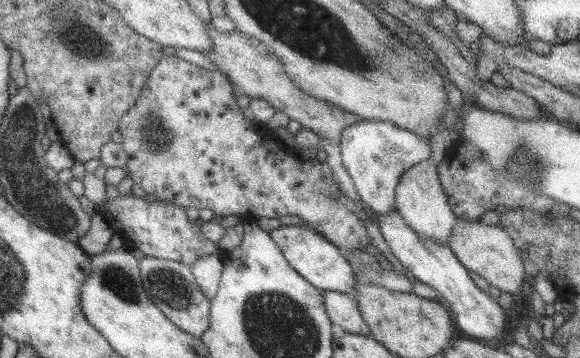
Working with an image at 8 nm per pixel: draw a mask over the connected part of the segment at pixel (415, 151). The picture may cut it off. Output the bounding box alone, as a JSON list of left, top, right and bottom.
[339,119,431,216]

